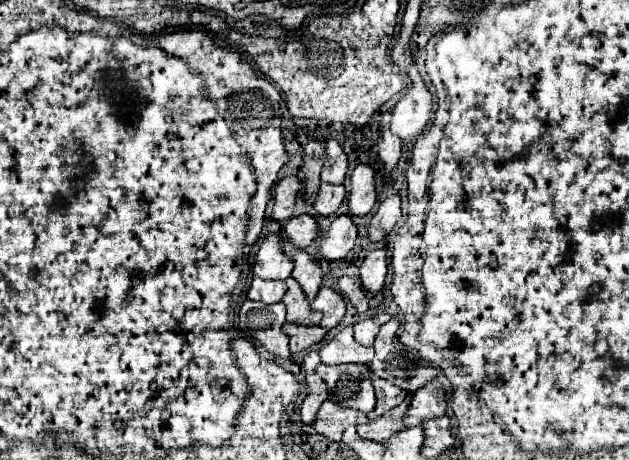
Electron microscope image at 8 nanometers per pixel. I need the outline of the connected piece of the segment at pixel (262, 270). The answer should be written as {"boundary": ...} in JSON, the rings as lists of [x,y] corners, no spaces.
{"boundary":[[[269,233],[260,242],[260,248],[252,266],[254,274],[266,280],[286,280],[292,274],[292,264],[282,252],[277,234]]]}

